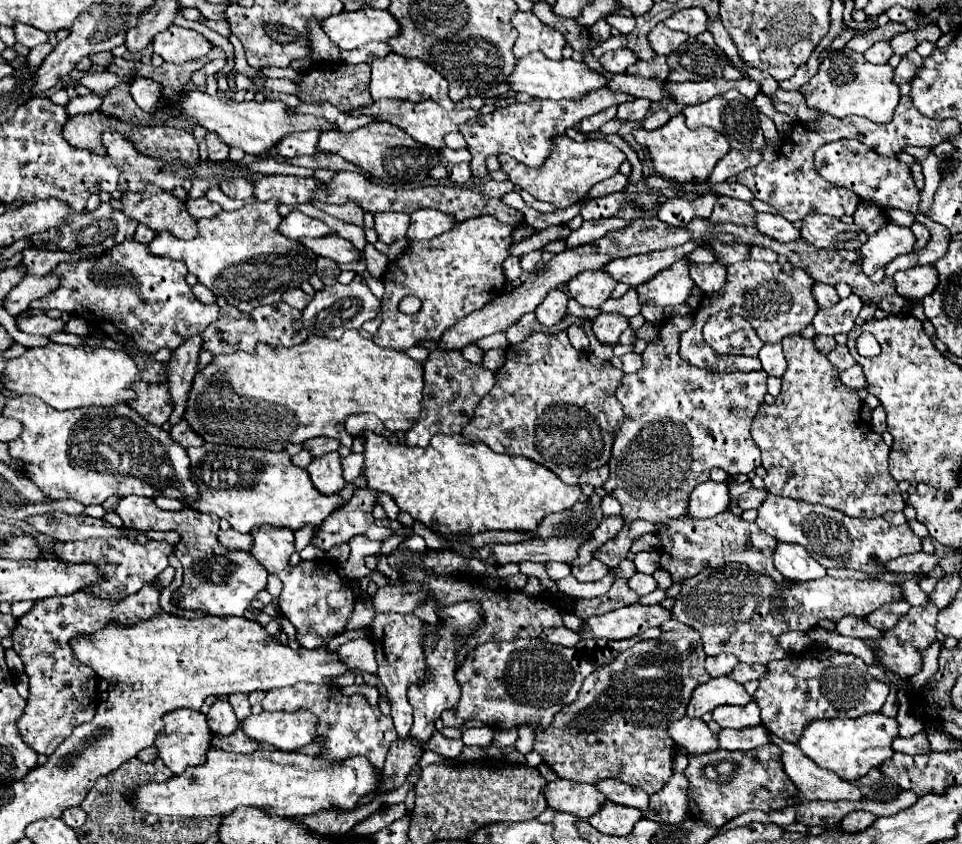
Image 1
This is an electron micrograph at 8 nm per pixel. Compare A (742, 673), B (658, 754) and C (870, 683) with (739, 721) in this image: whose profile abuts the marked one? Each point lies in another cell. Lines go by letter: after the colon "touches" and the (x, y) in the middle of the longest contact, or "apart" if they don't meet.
A: apart
B: apart
C: touches (759, 710)

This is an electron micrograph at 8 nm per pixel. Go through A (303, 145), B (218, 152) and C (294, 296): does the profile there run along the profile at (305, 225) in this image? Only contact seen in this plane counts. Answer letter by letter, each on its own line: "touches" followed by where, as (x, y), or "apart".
A: apart
B: apart
C: apart

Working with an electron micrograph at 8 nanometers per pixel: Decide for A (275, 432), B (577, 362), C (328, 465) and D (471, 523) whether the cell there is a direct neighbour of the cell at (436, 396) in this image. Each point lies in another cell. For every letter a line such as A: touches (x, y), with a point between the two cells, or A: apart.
A: touches (421, 397)
B: touches (480, 402)
C: apart
D: touches (437, 433)

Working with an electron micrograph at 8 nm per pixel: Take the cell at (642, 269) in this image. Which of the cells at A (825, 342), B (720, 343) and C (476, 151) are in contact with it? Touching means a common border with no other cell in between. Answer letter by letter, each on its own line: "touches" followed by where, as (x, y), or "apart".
A: apart
B: apart
C: apart

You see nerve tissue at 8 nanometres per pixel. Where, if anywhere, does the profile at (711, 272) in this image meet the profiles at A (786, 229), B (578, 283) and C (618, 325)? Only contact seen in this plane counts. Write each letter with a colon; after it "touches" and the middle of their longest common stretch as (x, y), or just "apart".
A: apart
B: apart
C: apart

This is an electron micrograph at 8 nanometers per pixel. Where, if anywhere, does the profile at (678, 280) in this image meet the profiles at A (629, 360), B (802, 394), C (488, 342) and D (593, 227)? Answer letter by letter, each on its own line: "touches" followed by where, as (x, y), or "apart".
A: apart
B: apart
C: apart
D: apart

